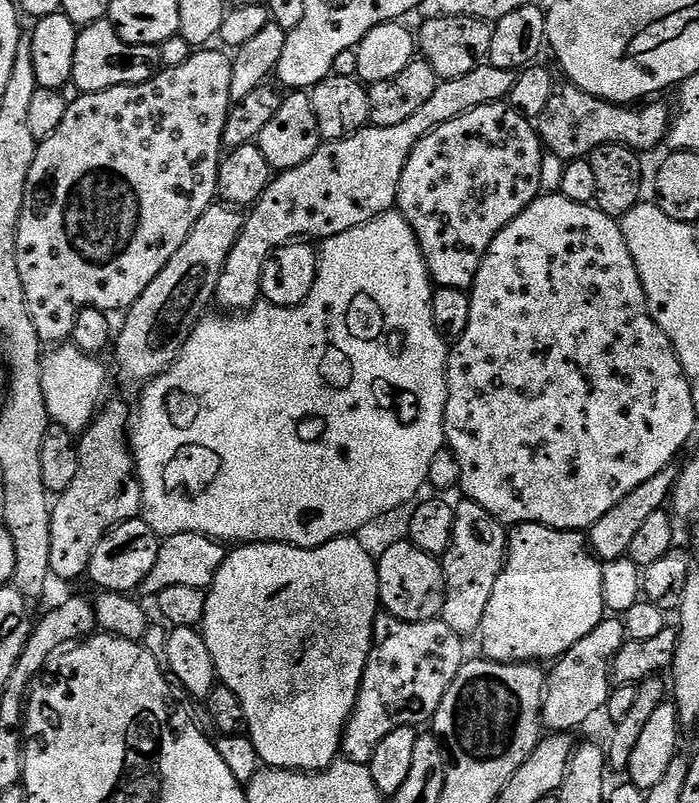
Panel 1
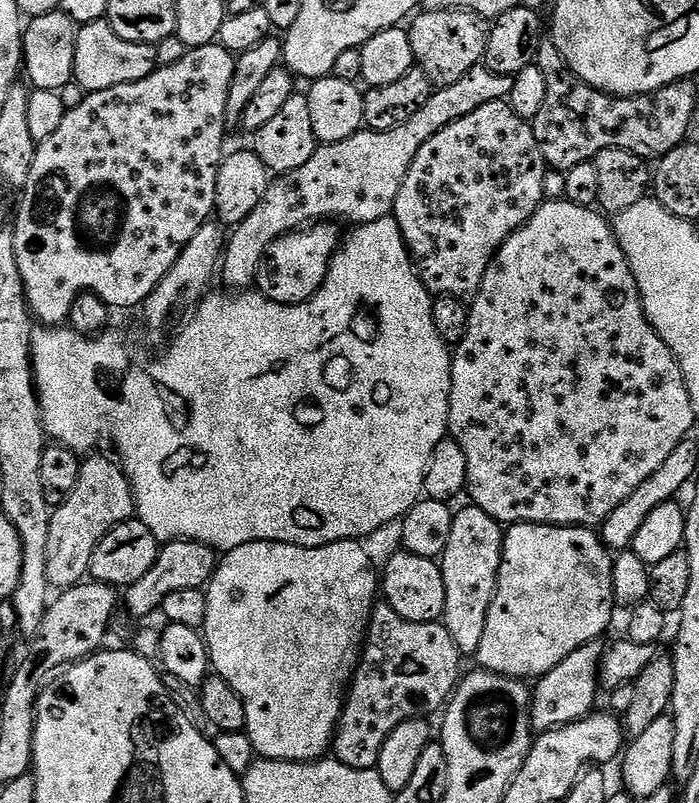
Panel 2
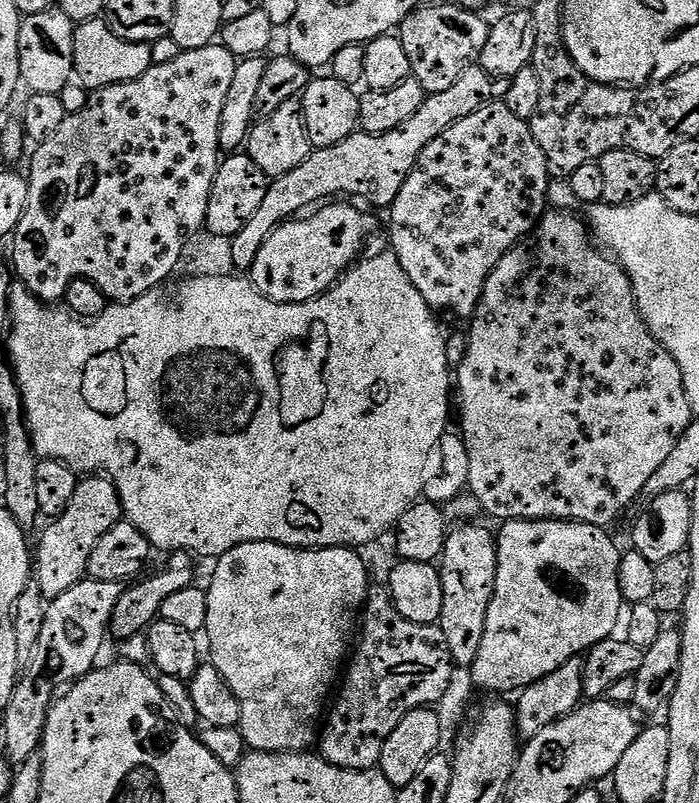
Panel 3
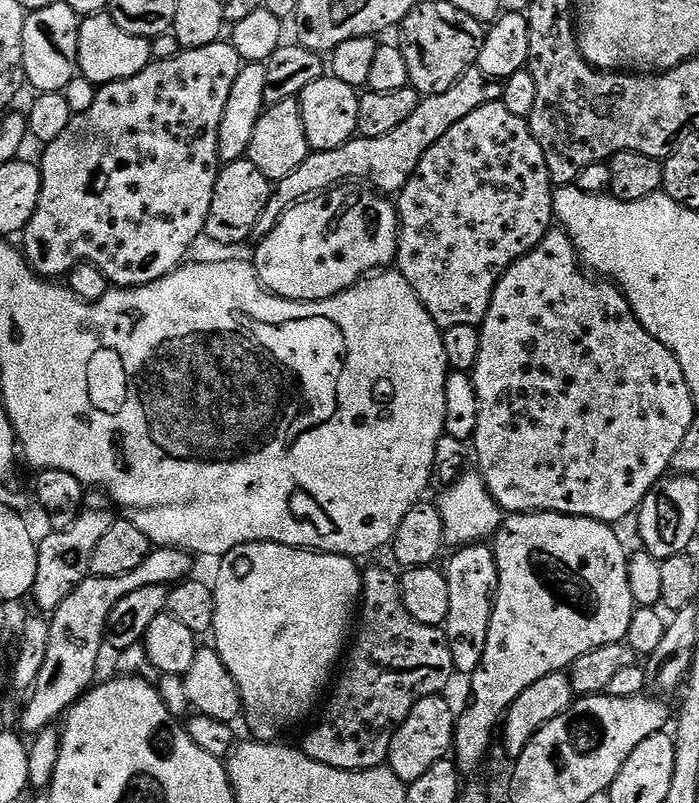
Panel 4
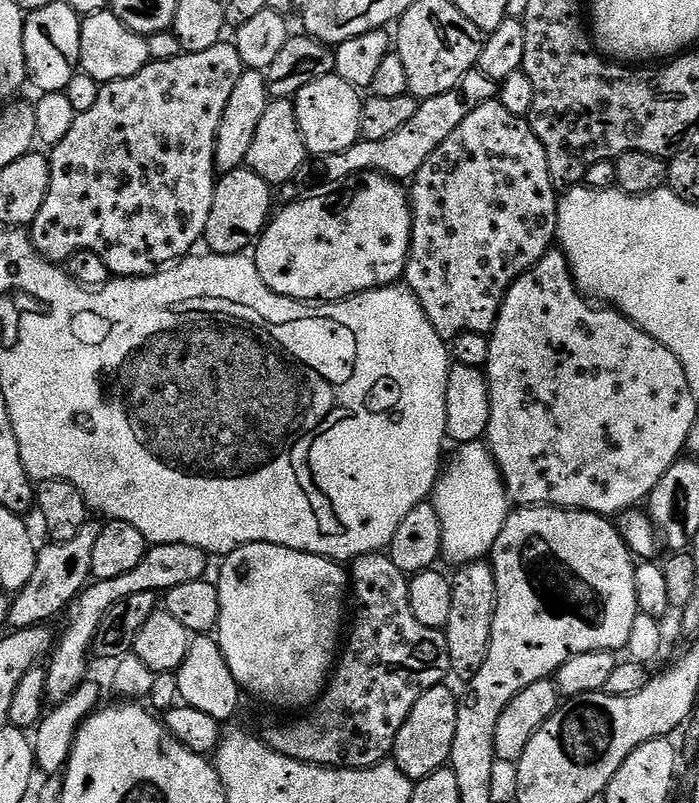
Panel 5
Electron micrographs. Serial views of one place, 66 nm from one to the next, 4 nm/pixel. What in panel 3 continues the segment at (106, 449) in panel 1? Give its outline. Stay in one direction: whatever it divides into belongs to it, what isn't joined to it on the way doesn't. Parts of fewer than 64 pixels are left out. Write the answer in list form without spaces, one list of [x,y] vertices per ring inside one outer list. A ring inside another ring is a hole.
[[[92,474],[81,479],[78,491],[71,504],[55,517],[56,520],[40,536],[40,545],[34,548],[34,578],[46,597],[66,594],[70,586],[88,576],[90,554],[94,546],[114,525],[125,519],[124,504],[120,500],[120,489],[107,475]]]

